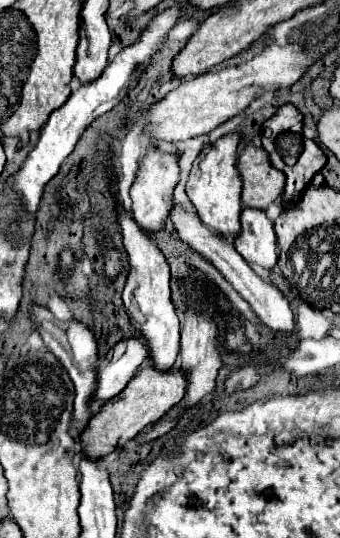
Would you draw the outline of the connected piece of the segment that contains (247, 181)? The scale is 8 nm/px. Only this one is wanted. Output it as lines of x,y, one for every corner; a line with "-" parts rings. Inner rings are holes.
248,144
238,156
242,180
242,206
266,210
282,194
286,176
270,164
264,148

